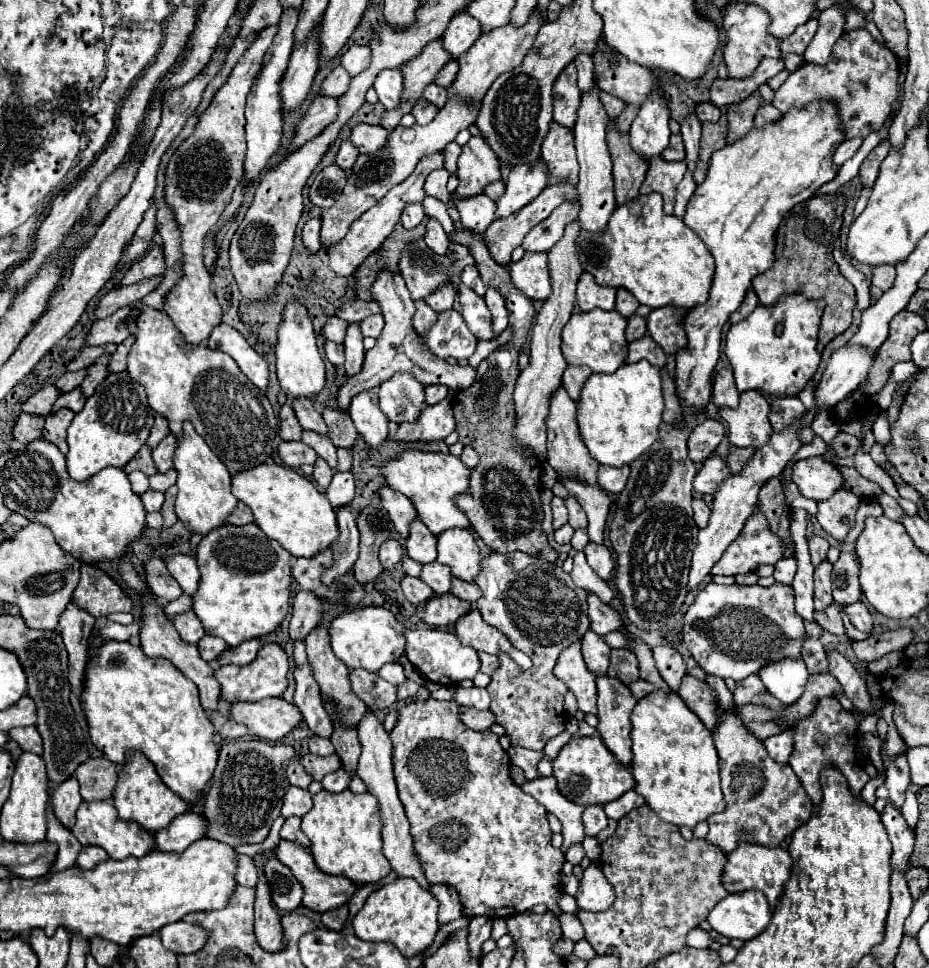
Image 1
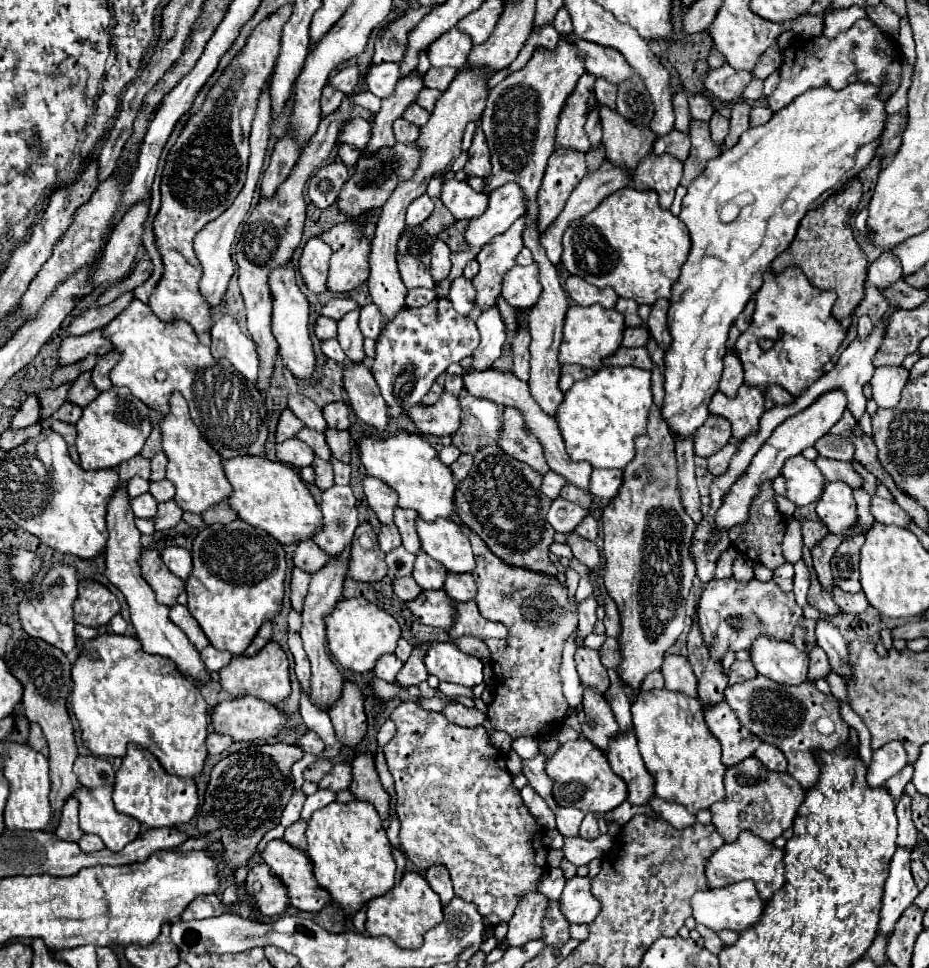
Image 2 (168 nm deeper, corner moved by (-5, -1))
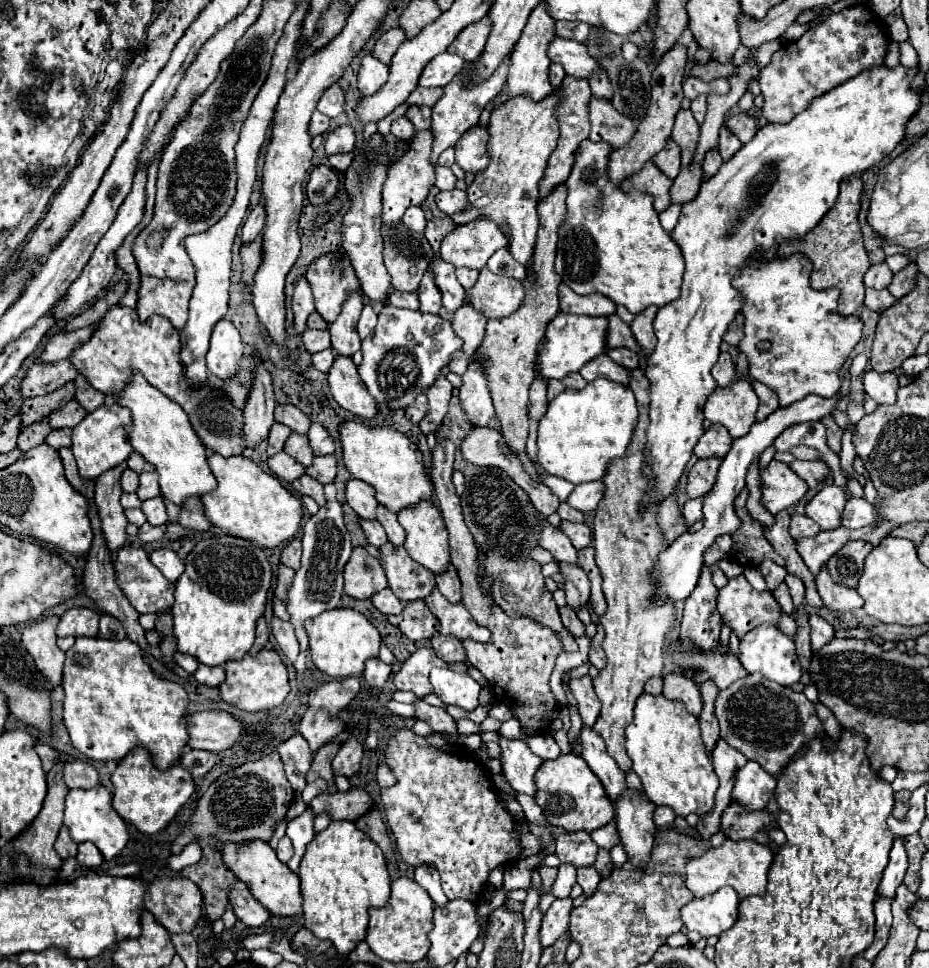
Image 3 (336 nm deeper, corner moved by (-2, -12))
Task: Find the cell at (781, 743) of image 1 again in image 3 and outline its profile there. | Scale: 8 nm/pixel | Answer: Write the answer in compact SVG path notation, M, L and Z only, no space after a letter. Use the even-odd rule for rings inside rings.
M749 760L737 774L731 800L747 806L749 810L759 810L767 806L777 788L777 778L771 776L759 762Z

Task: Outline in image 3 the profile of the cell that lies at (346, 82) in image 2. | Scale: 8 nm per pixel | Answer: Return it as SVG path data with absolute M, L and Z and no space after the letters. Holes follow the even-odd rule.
M333 84L331 88L327 88L327 92L323 94L323 98L317 104L317 110L327 114L329 118L335 118L345 110L345 94L339 84Z

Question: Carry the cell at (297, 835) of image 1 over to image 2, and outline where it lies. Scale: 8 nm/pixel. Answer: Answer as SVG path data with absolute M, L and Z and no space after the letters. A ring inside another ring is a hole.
M296 821L294 825L290 825L284 833L284 841L290 843L292 847L300 849L300 851L306 851L306 821Z

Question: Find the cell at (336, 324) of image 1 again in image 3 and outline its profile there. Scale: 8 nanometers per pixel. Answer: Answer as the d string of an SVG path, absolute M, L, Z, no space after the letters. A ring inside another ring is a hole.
M305 328L305 332L303 332L303 344L305 344L305 348L311 354L321 352L325 348L331 348L331 344L329 344L329 332L327 330L311 330L311 328Z

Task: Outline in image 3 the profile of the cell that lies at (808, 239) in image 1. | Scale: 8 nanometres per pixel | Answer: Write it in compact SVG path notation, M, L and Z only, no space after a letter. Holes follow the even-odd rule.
M859 176L847 178L841 184L841 192L839 192L835 206L821 218L821 222L811 232L807 232L807 236L803 236L791 244L783 244L777 250L777 256L783 256L783 258L793 256L793 254L803 254L811 260L811 264L813 264L811 288L813 290L839 288L841 296L839 296L837 312L841 316L851 316L863 306L863 292L865 292L863 276L871 266L867 252L863 248L861 230L859 230L859 222L857 222L861 188L863 188L863 182Z

